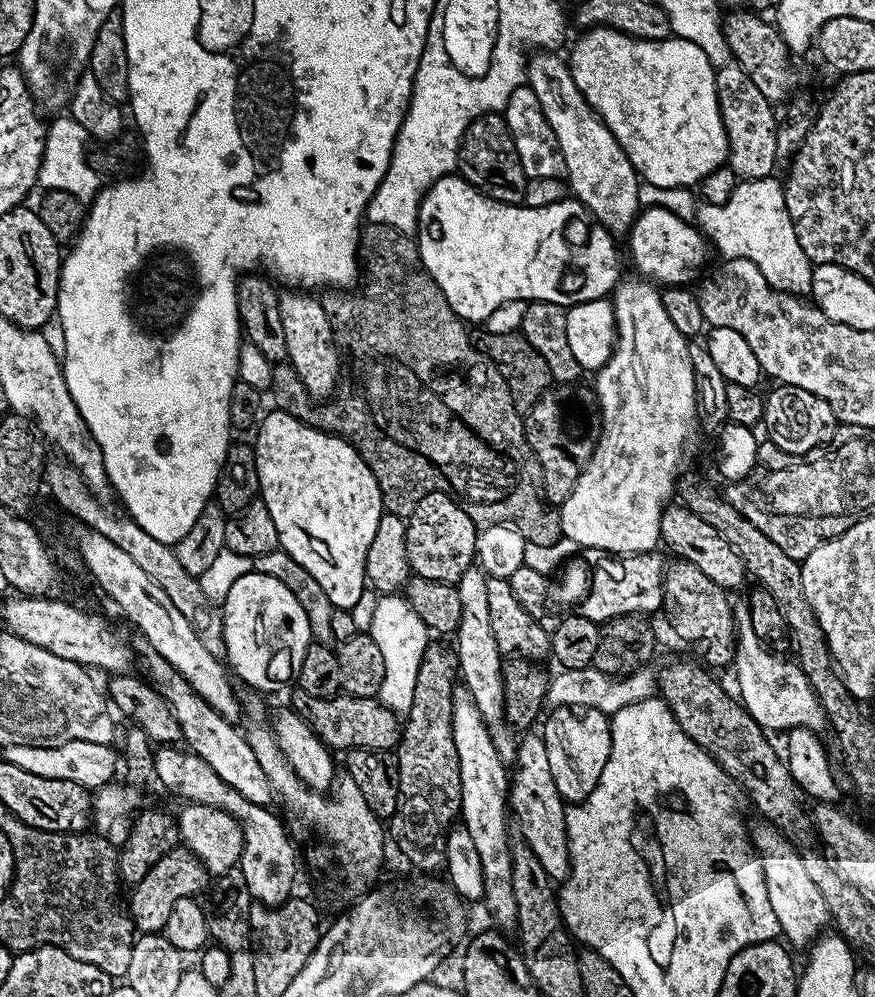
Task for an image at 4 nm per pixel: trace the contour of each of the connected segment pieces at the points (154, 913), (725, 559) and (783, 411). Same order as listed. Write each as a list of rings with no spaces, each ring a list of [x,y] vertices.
[[[177,846],[166,853],[158,863],[132,889],[132,923],[144,934],[160,934],[168,927],[168,919],[174,910],[174,902],[199,897],[204,887],[209,887],[210,873],[204,863],[183,846]]]
[[[672,502],[665,507],[660,519],[660,538],[663,547],[666,546],[673,552],[673,557],[698,566],[698,570],[702,570],[702,574],[706,574],[706,578],[710,578],[710,582],[720,588],[733,590],[732,588],[742,587],[744,580],[746,581],[745,566],[730,542],[726,542],[726,538],[722,538],[722,534],[714,530],[714,526],[702,522],[698,514],[694,514],[683,504]]]
[[[782,384],[773,389],[764,401],[762,428],[768,431],[767,439],[772,440],[779,450],[795,458],[804,458],[823,449],[830,438],[834,438],[838,427],[836,415],[825,400],[818,398],[818,394],[810,394],[810,390],[802,390],[793,384]]]

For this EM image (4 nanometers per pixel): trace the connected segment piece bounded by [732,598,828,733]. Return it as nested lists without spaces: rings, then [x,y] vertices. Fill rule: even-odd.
[[[737,599],[732,609],[732,618],[735,622],[736,630],[736,645],[733,648],[733,663],[732,671],[736,674],[736,688],[740,691],[738,693],[738,700],[743,704],[746,711],[754,718],[755,722],[761,726],[765,731],[772,732],[772,730],[782,730],[782,732],[789,732],[795,728],[806,728],[812,732],[819,733],[821,729],[827,727],[827,716],[825,710],[820,705],[819,699],[816,696],[810,682],[803,673],[800,665],[795,659],[783,660],[780,656],[775,656],[775,651],[769,650],[764,643],[762,643],[758,635],[754,634],[754,629],[750,622],[750,610],[748,609],[747,599]]]

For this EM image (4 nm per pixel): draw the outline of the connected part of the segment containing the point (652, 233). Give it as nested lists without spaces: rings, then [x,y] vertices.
[[[645,207],[627,233],[628,248],[641,277],[660,286],[688,286],[701,275],[700,267],[710,253],[710,244],[695,223],[683,220],[671,207]]]

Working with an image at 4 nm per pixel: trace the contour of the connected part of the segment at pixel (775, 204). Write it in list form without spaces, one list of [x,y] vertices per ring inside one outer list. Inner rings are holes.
[[[775,175],[761,180],[740,180],[734,194],[724,204],[699,205],[694,217],[711,247],[721,252],[721,257],[746,258],[762,270],[762,278],[780,292],[791,292],[801,298],[812,291],[812,261],[806,258],[802,246],[798,246],[798,234],[794,234],[794,222],[786,210],[784,185]]]

